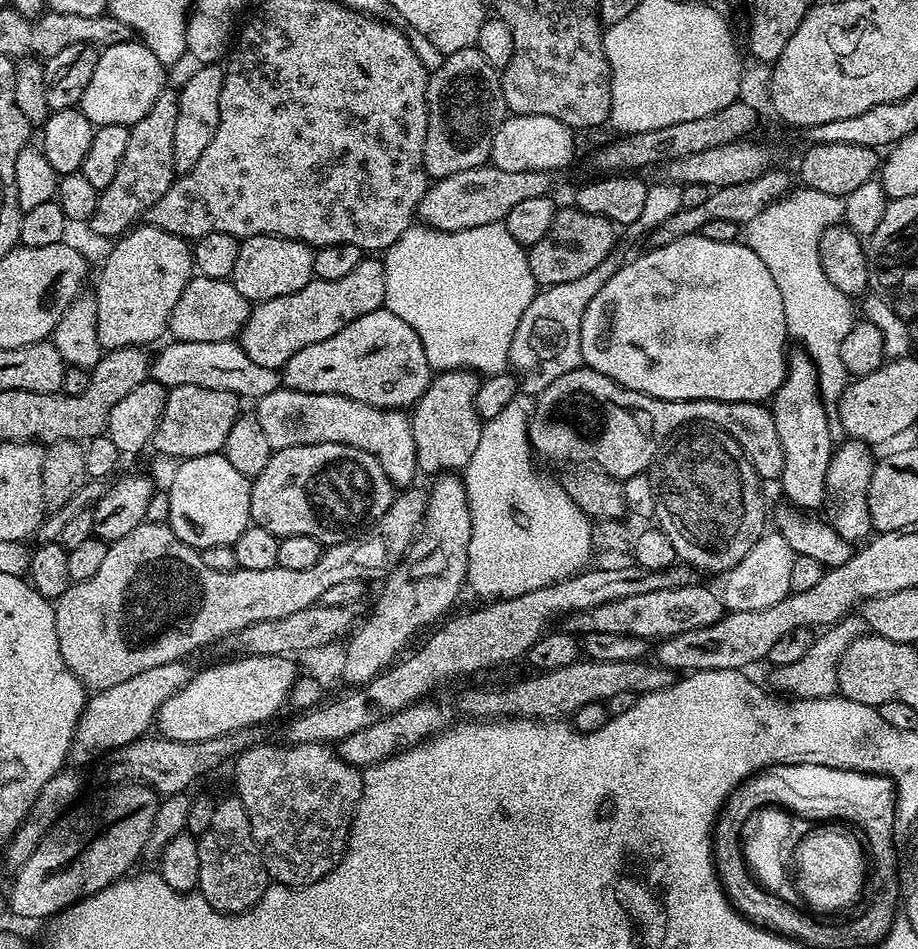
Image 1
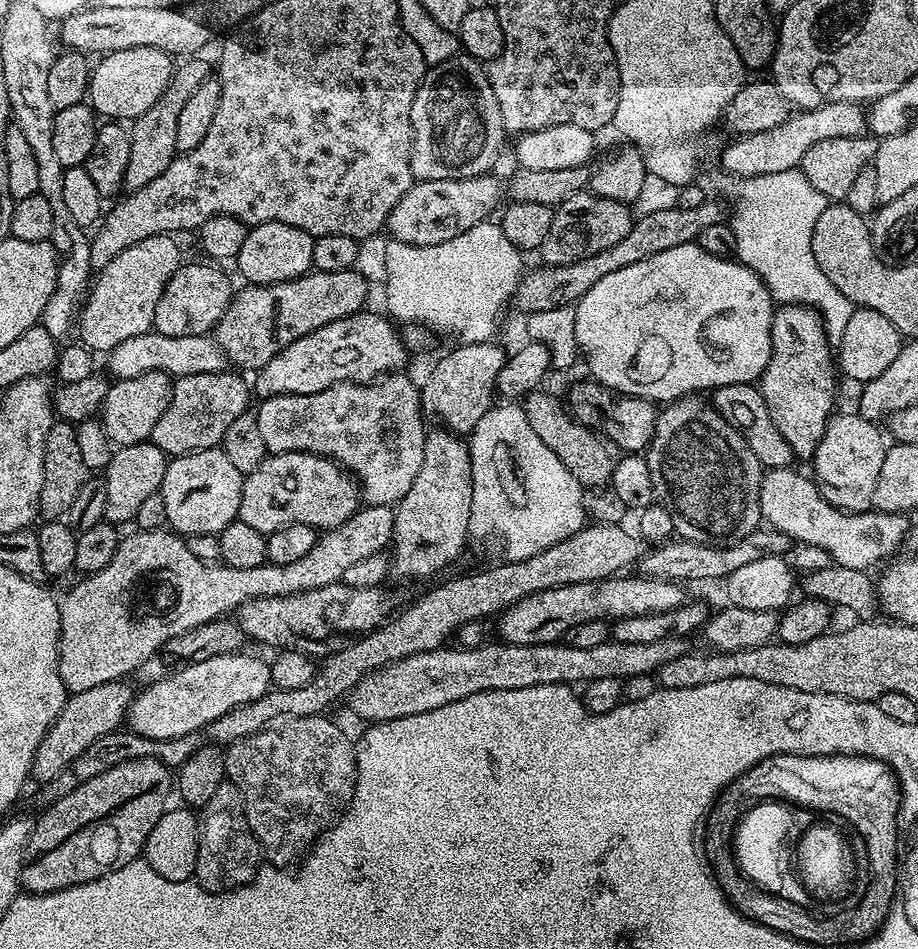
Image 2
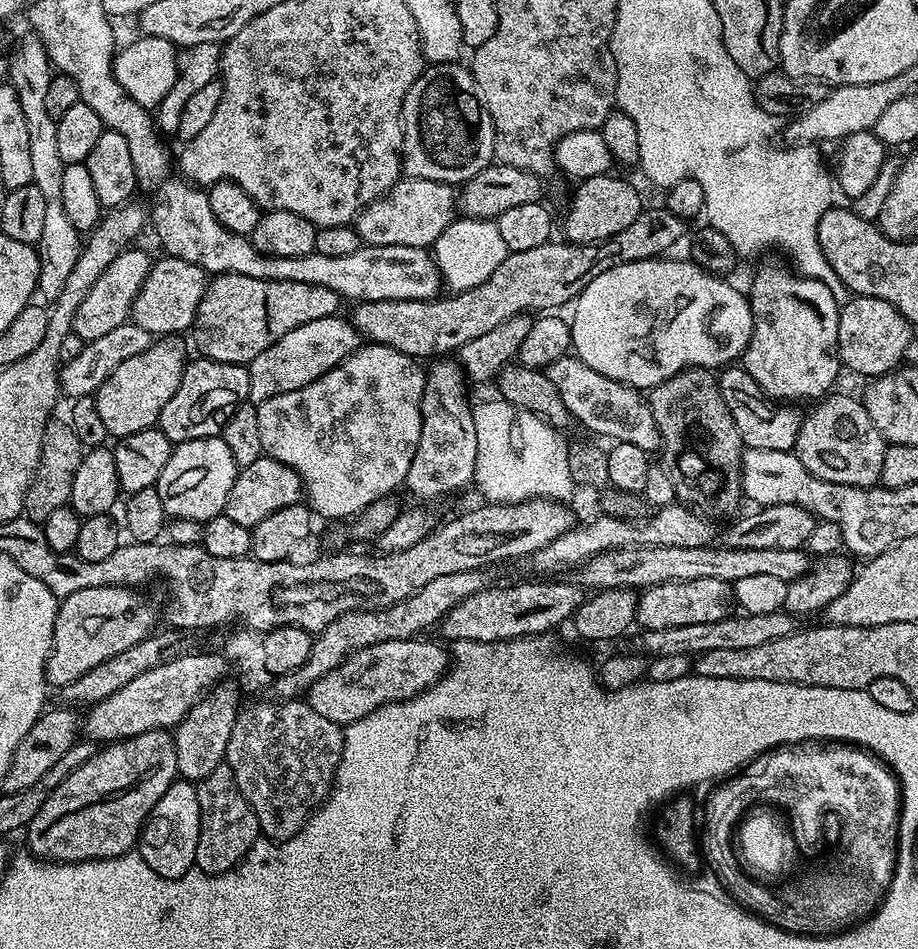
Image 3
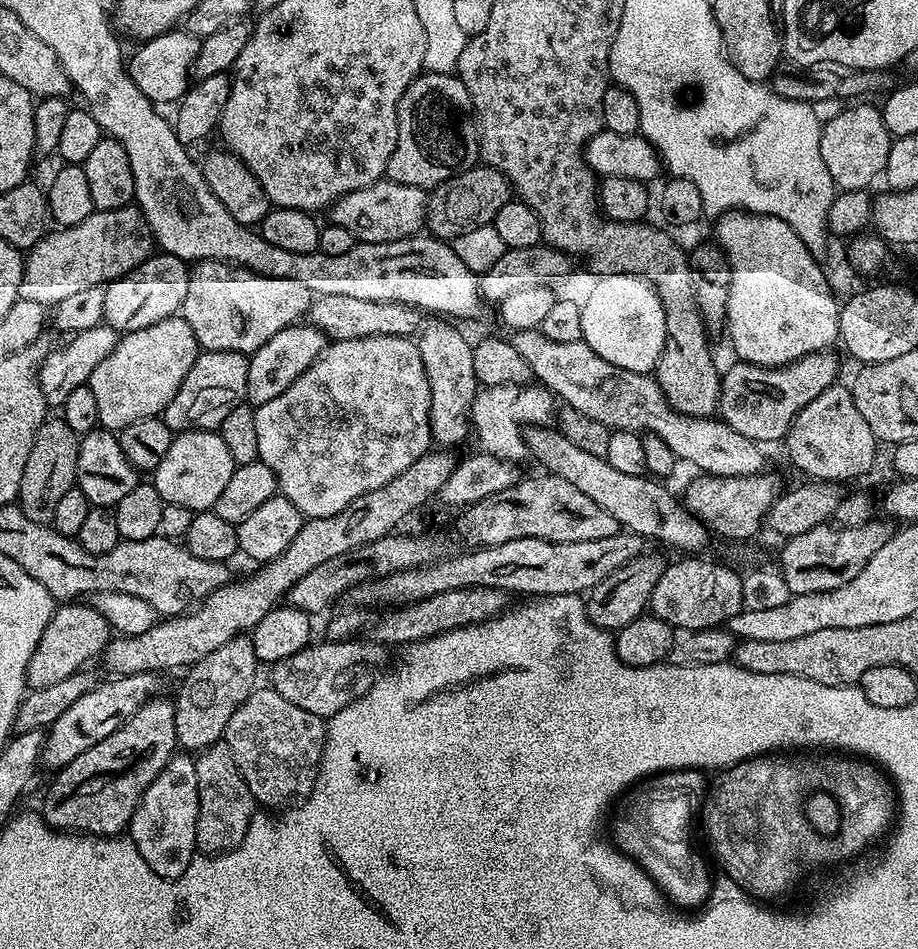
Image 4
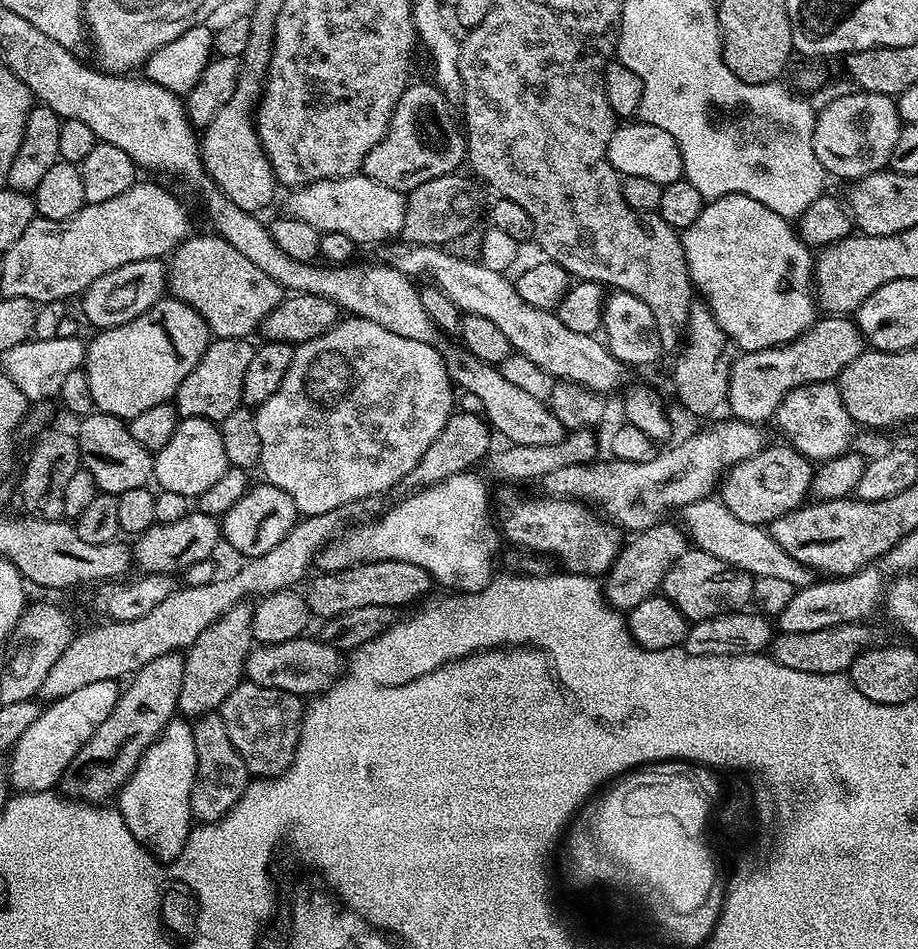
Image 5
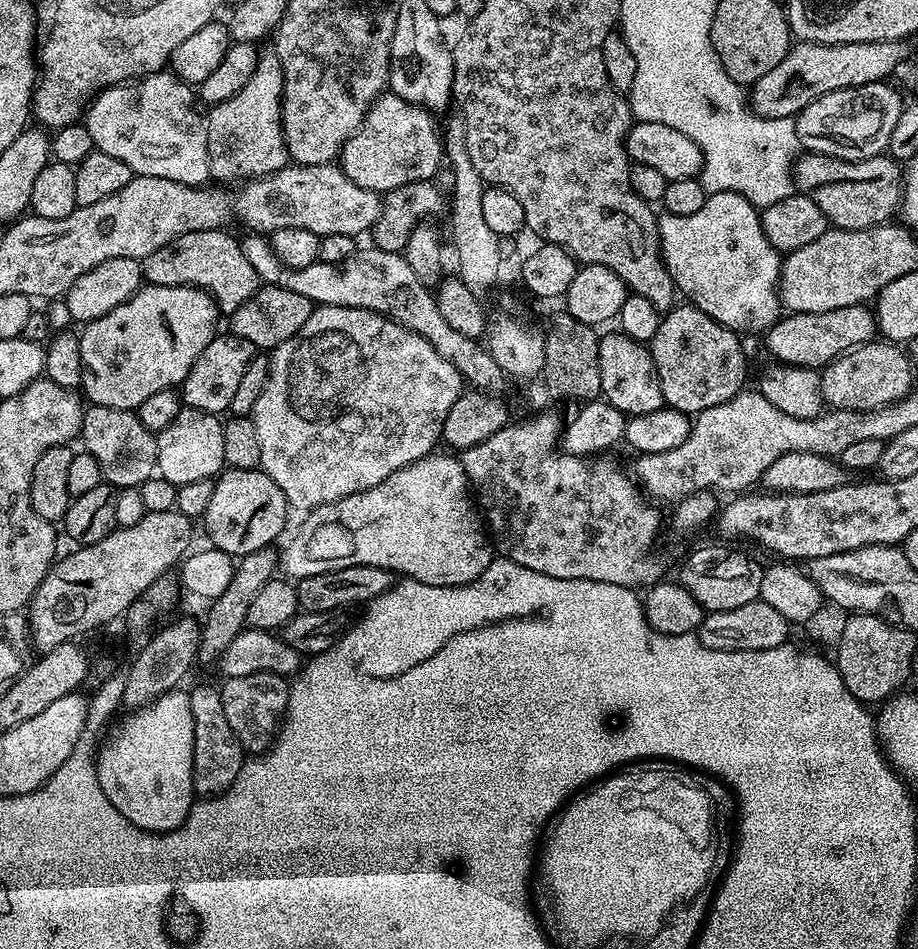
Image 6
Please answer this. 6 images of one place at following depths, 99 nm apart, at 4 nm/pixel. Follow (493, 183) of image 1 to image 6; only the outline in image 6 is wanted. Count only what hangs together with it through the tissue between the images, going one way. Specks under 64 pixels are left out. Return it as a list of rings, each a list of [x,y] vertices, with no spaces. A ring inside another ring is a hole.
[[[297,164],[272,172],[268,176],[257,176],[245,183],[236,196],[236,212],[244,224],[256,234],[271,234],[283,228],[310,230],[318,237],[326,234],[350,234],[360,238],[376,224],[380,216],[382,200],[369,188],[358,186],[346,178],[343,168],[331,164]]]

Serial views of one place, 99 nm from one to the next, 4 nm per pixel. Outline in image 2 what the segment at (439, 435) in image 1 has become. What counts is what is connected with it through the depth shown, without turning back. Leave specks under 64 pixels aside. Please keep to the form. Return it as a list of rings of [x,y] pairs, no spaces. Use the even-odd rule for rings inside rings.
[[[492,340],[480,341],[477,344],[461,343],[458,348],[452,348],[436,365],[432,368],[432,373],[428,376],[428,381],[420,388],[420,407],[425,417],[432,416],[445,429],[455,434],[471,434],[474,426],[482,422],[482,418],[494,406],[494,399],[497,395],[496,383],[498,382],[498,370],[502,370],[506,359],[506,352],[496,345]]]

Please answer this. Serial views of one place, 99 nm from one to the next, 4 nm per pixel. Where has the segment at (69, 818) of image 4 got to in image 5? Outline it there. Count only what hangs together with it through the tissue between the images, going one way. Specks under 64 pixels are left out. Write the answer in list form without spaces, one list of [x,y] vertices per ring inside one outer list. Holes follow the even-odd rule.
[[[171,652],[148,662],[135,673],[130,684],[123,687],[120,698],[109,718],[98,726],[94,737],[75,755],[64,772],[59,787],[73,800],[103,805],[117,795],[124,783],[134,774],[138,762],[154,741],[164,732],[166,725],[177,715],[185,674],[181,653]]]

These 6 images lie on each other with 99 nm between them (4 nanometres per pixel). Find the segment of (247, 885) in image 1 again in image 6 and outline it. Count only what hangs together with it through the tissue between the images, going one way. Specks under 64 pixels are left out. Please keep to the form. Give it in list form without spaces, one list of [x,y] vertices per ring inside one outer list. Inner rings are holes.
[[[200,684],[188,692],[190,714],[194,714],[194,766],[192,767],[192,786],[195,795],[200,798],[221,796],[238,778],[240,768],[246,759],[246,749],[230,730],[230,721],[226,719],[226,710],[222,710],[222,698],[219,687],[211,688]]]

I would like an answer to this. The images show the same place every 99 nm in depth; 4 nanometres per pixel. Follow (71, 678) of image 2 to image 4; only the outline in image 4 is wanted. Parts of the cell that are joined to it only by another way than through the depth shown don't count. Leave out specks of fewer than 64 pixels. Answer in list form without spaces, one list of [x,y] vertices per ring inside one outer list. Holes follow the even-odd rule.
[[[64,602],[53,611],[46,630],[36,647],[36,653],[30,658],[28,667],[28,688],[54,686],[62,678],[81,671],[92,659],[99,657],[107,648],[110,639],[110,627],[106,618],[92,608],[88,602]]]

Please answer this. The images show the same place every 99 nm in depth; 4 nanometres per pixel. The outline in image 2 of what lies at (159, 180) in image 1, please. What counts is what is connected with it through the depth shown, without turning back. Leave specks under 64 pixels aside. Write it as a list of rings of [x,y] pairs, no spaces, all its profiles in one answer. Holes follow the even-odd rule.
[[[188,58],[175,65],[170,82],[162,94],[158,94],[158,102],[146,110],[137,120],[130,124],[130,166],[126,166],[126,178],[124,188],[131,190],[146,186],[146,182],[154,182],[158,174],[170,166],[170,162],[175,160],[178,153],[176,143],[178,142],[178,113],[186,106],[186,101],[198,91],[198,86],[202,82],[210,79],[208,64],[200,58]]]

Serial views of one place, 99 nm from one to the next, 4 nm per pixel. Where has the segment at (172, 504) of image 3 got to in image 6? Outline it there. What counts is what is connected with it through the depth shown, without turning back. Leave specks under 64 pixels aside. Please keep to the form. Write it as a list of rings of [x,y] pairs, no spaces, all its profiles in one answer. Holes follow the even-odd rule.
[[[181,407],[178,418],[158,433],[156,438],[156,467],[158,475],[171,484],[182,485],[196,482],[198,478],[215,478],[225,467],[222,454],[221,417],[214,412],[203,412],[197,408]]]

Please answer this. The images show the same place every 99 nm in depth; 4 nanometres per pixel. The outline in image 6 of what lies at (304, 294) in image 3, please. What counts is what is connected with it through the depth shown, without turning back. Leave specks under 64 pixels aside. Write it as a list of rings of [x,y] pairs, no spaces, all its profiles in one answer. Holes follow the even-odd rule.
[[[211,228],[182,234],[174,238],[174,242],[162,246],[162,250],[154,250],[154,254],[142,262],[144,280],[158,286],[203,288],[216,301],[221,313],[231,314],[238,310],[261,288],[262,281],[254,266],[250,266],[246,254],[242,254],[240,240],[224,231]]]

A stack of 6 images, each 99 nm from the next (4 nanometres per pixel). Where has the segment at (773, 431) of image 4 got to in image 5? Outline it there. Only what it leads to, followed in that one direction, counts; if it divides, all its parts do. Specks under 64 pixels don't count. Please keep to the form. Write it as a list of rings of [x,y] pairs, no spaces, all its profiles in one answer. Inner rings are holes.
[[[824,314],[803,334],[788,344],[766,350],[740,352],[733,359],[728,383],[726,408],[737,420],[763,425],[775,417],[778,406],[790,390],[807,384],[827,384],[835,381],[854,358],[866,351],[866,341],[855,319],[844,314]]]

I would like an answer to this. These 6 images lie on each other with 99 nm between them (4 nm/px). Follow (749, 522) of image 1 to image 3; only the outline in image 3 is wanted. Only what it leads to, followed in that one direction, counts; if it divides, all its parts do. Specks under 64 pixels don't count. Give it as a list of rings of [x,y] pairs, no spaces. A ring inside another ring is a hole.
[[[686,368],[651,389],[646,399],[660,431],[659,451],[664,452],[662,465],[673,480],[676,500],[688,505],[693,512],[712,522],[721,522],[720,520],[724,519],[727,521],[735,517],[741,511],[739,508],[744,487],[740,467],[746,445],[744,439],[738,434],[738,426],[730,414],[730,406],[726,406],[722,398],[717,373],[707,368]]]

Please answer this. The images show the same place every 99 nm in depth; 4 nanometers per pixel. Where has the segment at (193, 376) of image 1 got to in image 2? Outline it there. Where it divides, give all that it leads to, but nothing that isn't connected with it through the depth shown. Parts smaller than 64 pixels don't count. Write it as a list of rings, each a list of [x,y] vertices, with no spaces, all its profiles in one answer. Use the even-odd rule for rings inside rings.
[[[155,330],[126,338],[116,349],[107,353],[106,360],[116,380],[129,380],[147,372],[164,372],[170,377],[179,378],[190,374],[214,374],[226,368],[224,351],[211,335],[174,338]]]

